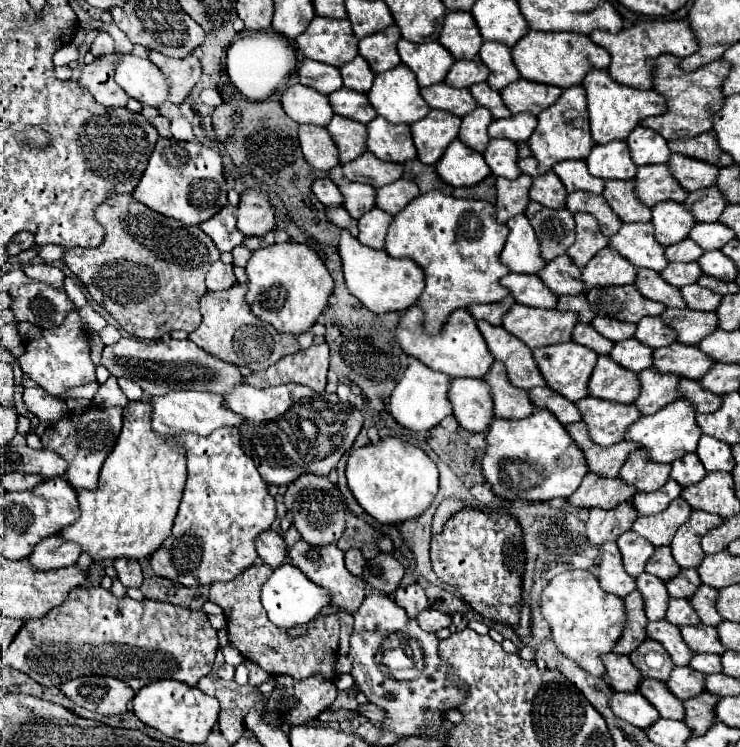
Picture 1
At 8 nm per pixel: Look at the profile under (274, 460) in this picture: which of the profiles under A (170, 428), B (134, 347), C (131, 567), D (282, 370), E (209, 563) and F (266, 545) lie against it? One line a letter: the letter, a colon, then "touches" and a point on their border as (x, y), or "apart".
A: touches (234, 412)
B: touches (234, 387)
C: apart
D: touches (283, 384)
E: touches (251, 458)
F: apart

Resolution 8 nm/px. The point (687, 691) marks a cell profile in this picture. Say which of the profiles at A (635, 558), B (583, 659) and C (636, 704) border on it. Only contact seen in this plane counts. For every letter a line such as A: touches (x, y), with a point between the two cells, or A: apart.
A: apart
B: apart
C: apart

